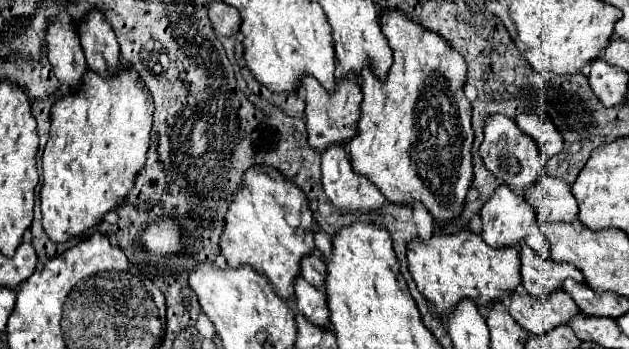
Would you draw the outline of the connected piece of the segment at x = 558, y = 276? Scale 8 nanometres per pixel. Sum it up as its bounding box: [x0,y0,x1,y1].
[520,245,584,299]

